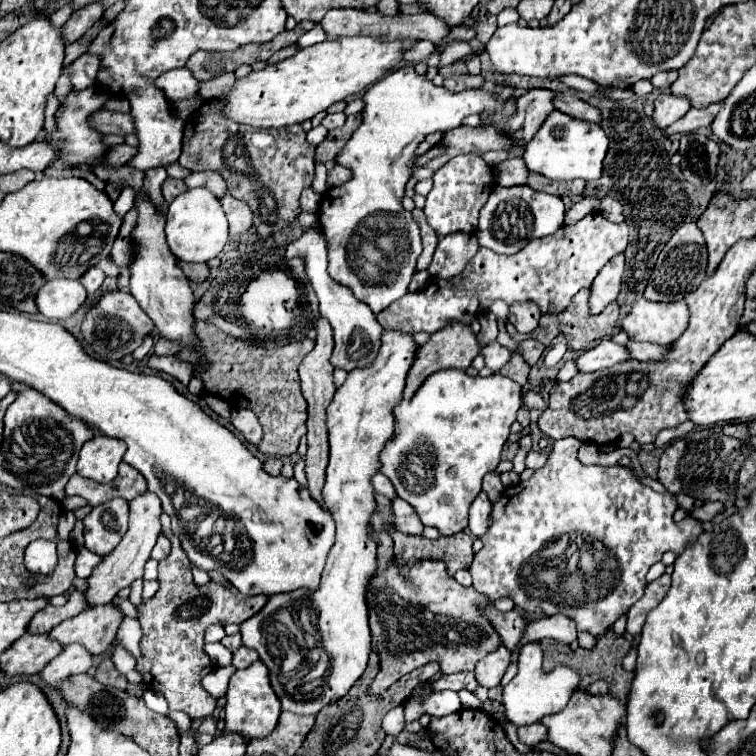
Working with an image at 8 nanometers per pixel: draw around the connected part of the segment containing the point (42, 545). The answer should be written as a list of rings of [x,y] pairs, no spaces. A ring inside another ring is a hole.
[[[34,540],[26,546],[24,566],[32,574],[50,574],[58,564],[56,542],[52,540]]]

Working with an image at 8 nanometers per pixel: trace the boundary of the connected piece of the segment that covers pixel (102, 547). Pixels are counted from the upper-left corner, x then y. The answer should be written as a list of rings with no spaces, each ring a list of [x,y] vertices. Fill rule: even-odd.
[[[116,498],[104,502],[84,518],[86,548],[96,554],[110,554],[128,530],[128,502]]]

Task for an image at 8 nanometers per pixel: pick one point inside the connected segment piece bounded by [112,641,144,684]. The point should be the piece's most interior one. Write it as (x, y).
(124, 662)

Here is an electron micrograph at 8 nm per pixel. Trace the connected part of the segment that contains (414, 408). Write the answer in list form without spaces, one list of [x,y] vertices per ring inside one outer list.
[[[442,370],[442,372],[436,372],[436,374],[428,376],[426,382],[414,394],[412,400],[402,400],[400,406],[396,406],[396,410],[394,410],[394,414],[396,414],[396,436],[390,442],[390,446],[382,452],[382,474],[392,480],[394,488],[396,488],[396,494],[400,498],[404,498],[406,502],[410,502],[414,506],[414,510],[418,510],[418,516],[422,518],[424,526],[434,526],[444,536],[452,536],[456,532],[462,532],[468,526],[468,508],[470,508],[470,502],[474,500],[474,494],[478,494],[478,490],[482,488],[484,474],[490,472],[490,470],[496,470],[496,466],[500,462],[502,448],[504,448],[504,444],[506,444],[506,440],[510,436],[510,426],[516,420],[516,412],[520,408],[520,396],[522,396],[522,386],[516,384],[514,380],[502,376],[502,374],[482,378],[482,376],[468,376],[466,372],[460,372],[460,370]]]

